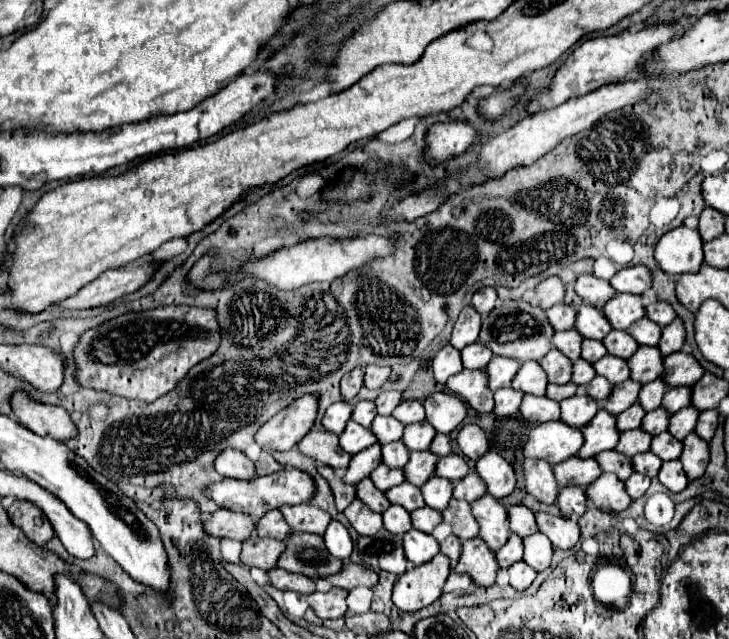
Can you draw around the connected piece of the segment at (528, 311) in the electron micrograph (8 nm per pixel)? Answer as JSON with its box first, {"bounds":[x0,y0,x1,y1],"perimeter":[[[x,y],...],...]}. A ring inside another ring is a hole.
{"bounds":[479,300,555,362],"perimeter":[[[505,300],[483,318],[479,342],[491,348],[493,354],[511,356],[511,358],[517,358],[519,362],[527,362],[527,360],[541,360],[541,356],[545,356],[545,352],[553,348],[553,342],[551,342],[553,334],[555,334],[553,326],[549,324],[541,308],[529,306],[529,302],[525,300]]]}

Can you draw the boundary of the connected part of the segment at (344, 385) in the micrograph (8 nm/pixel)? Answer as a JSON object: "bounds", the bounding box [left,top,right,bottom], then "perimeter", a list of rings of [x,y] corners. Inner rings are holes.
{"bounds":[341,368,363,400],"perimeter":[[[355,368],[341,380],[341,396],[343,400],[353,400],[363,386],[363,368]]]}

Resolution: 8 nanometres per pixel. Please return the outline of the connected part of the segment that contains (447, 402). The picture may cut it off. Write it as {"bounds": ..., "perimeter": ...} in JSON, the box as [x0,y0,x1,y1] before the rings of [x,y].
{"bounds":[423,392,467,434],"perimeter":[[[435,392],[423,402],[423,406],[427,412],[427,422],[431,422],[435,430],[443,434],[455,432],[467,416],[467,404],[457,400],[457,396],[451,392]]]}

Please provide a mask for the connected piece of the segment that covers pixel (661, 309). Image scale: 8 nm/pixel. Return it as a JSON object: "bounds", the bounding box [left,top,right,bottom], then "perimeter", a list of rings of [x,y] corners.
{"bounds":[647,300,677,326],"perimeter":[[[659,300],[659,302],[647,306],[647,316],[649,316],[653,322],[657,322],[659,326],[667,326],[667,324],[671,324],[671,322],[675,320],[677,314],[675,314],[675,310],[673,310],[673,306],[671,306],[669,302]]]}

